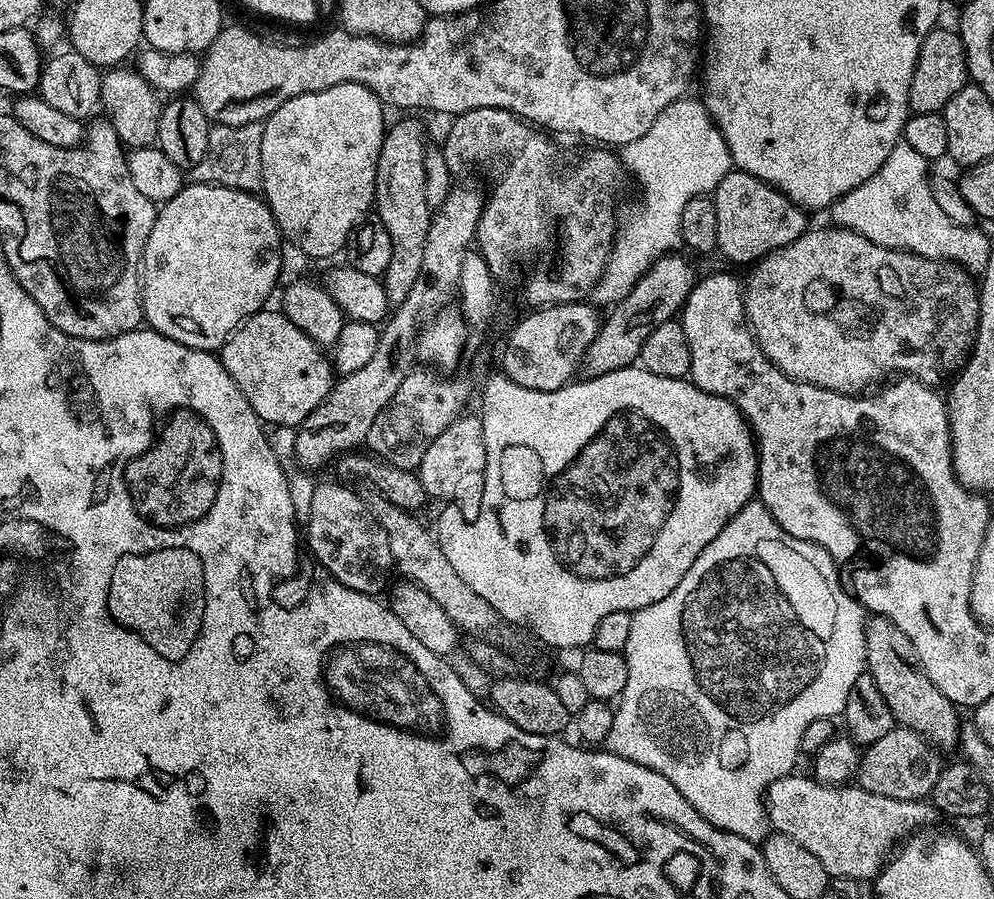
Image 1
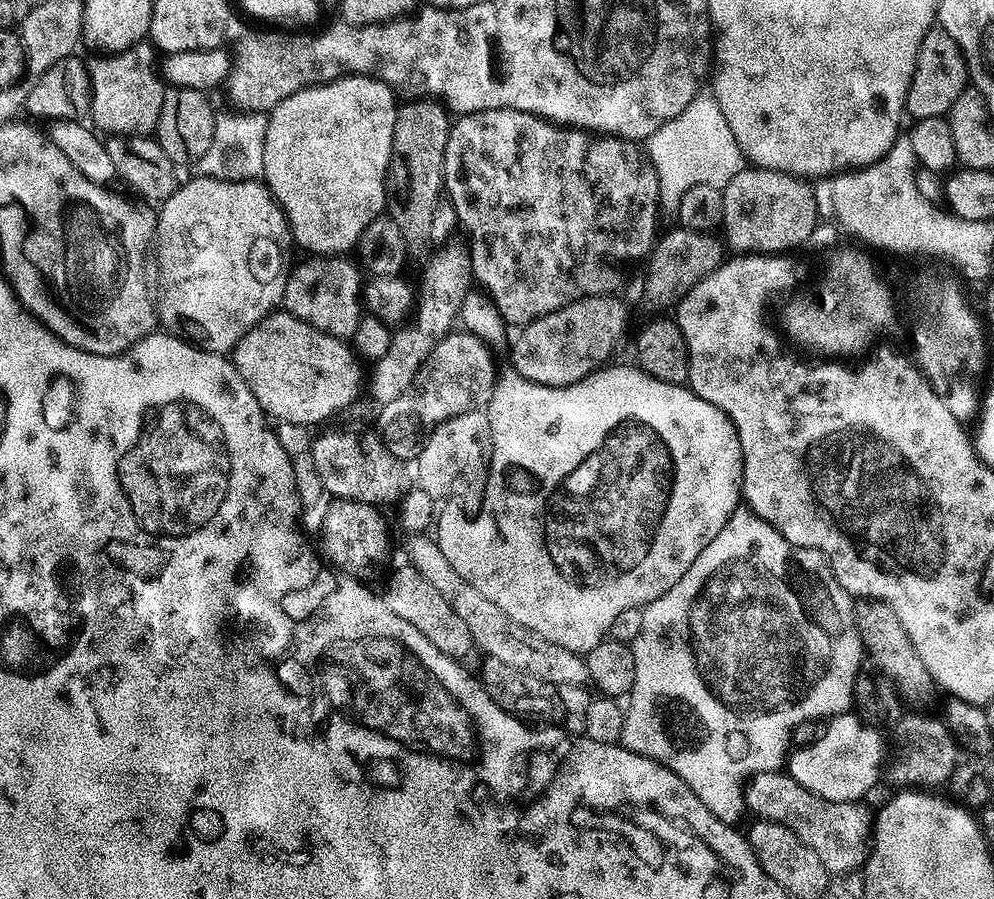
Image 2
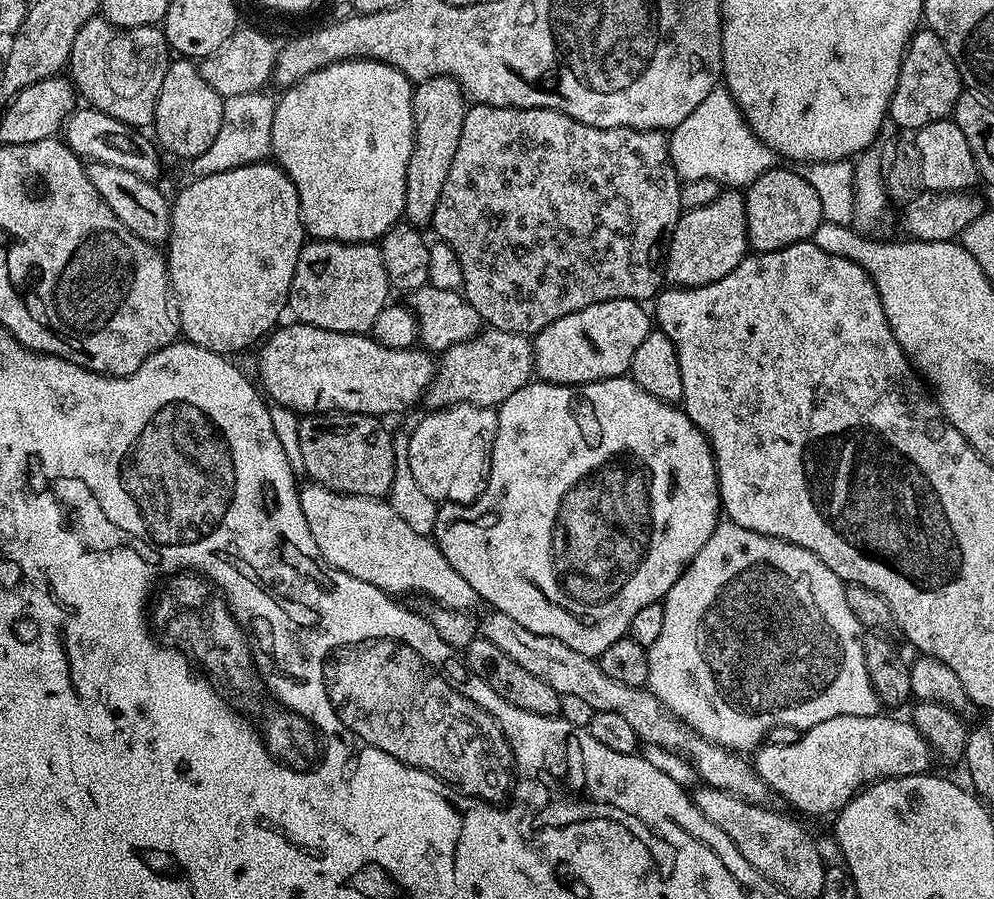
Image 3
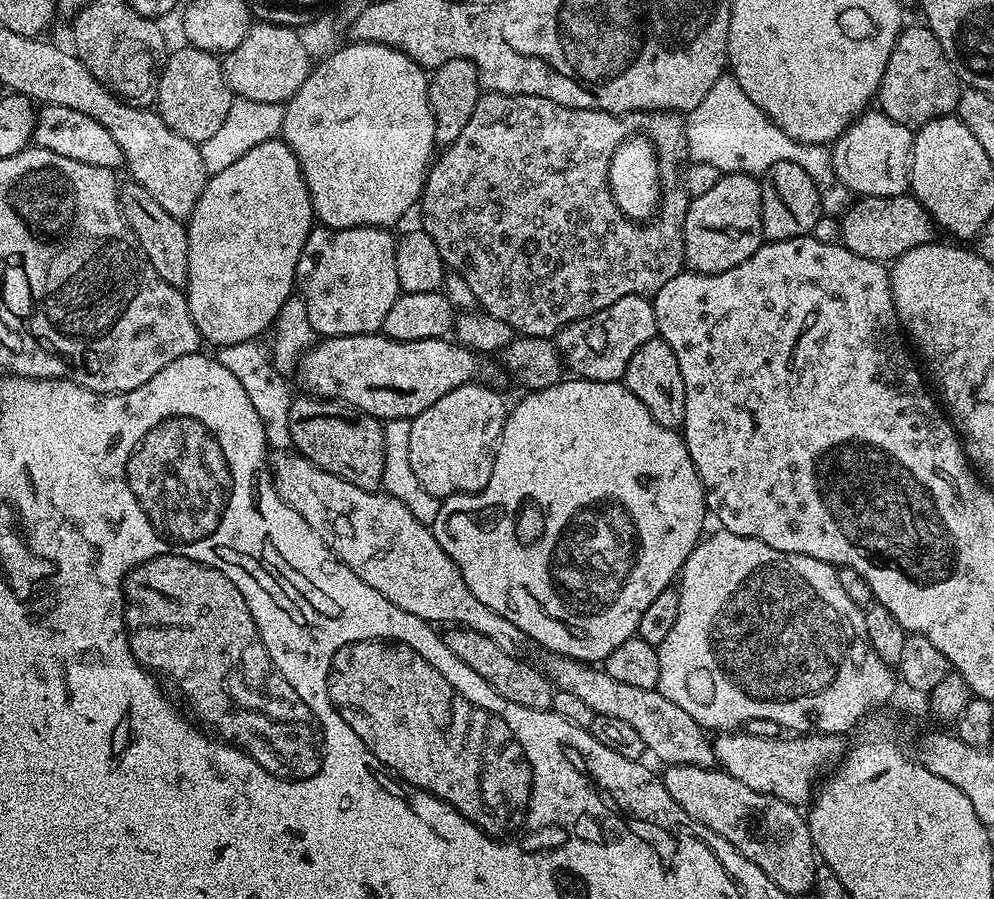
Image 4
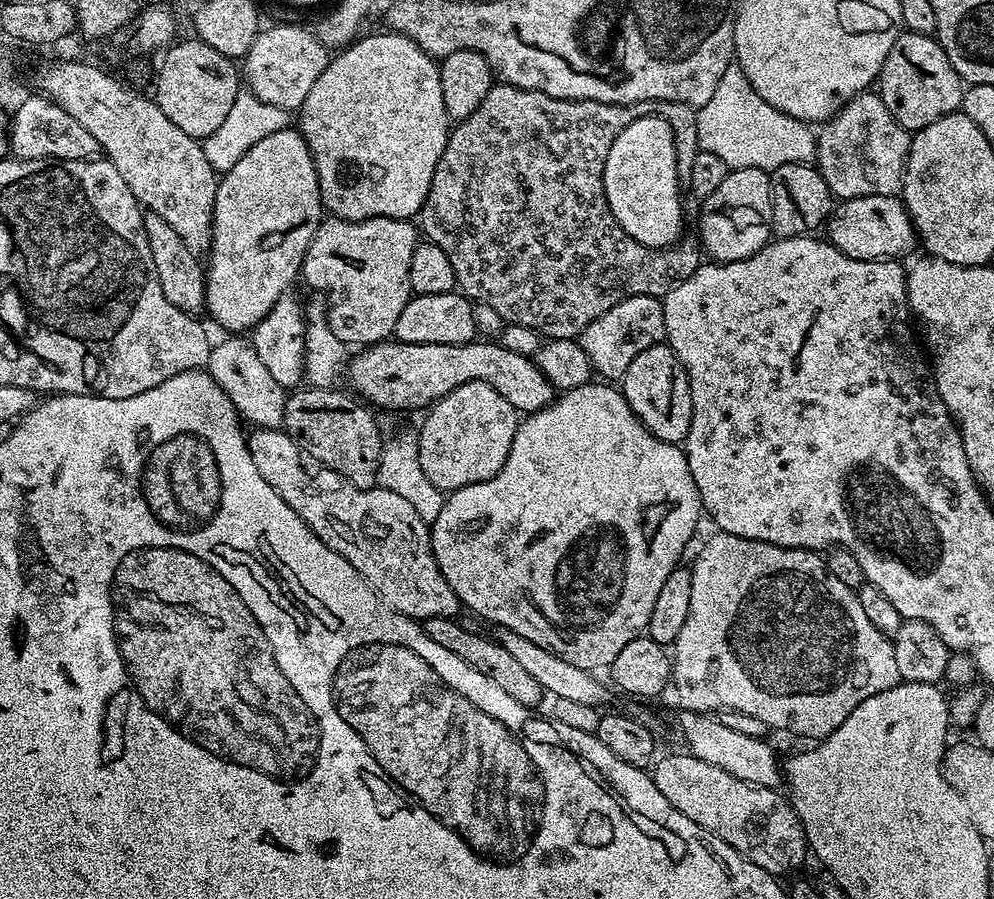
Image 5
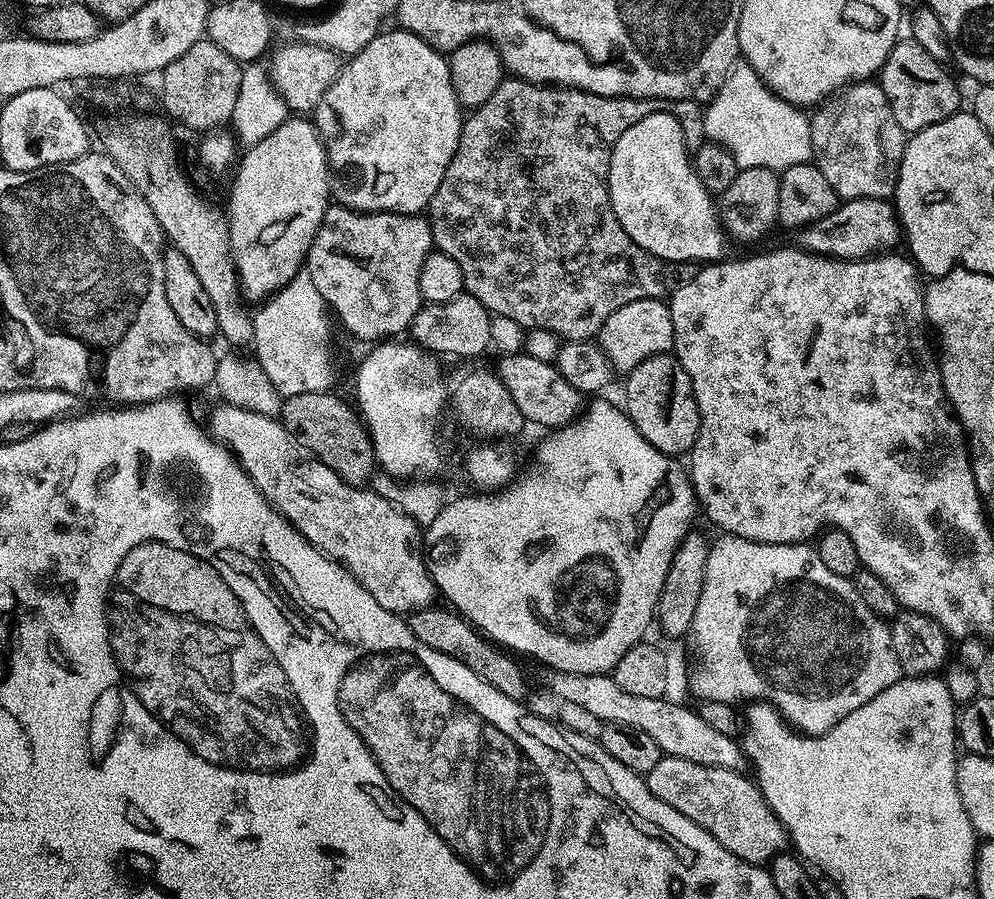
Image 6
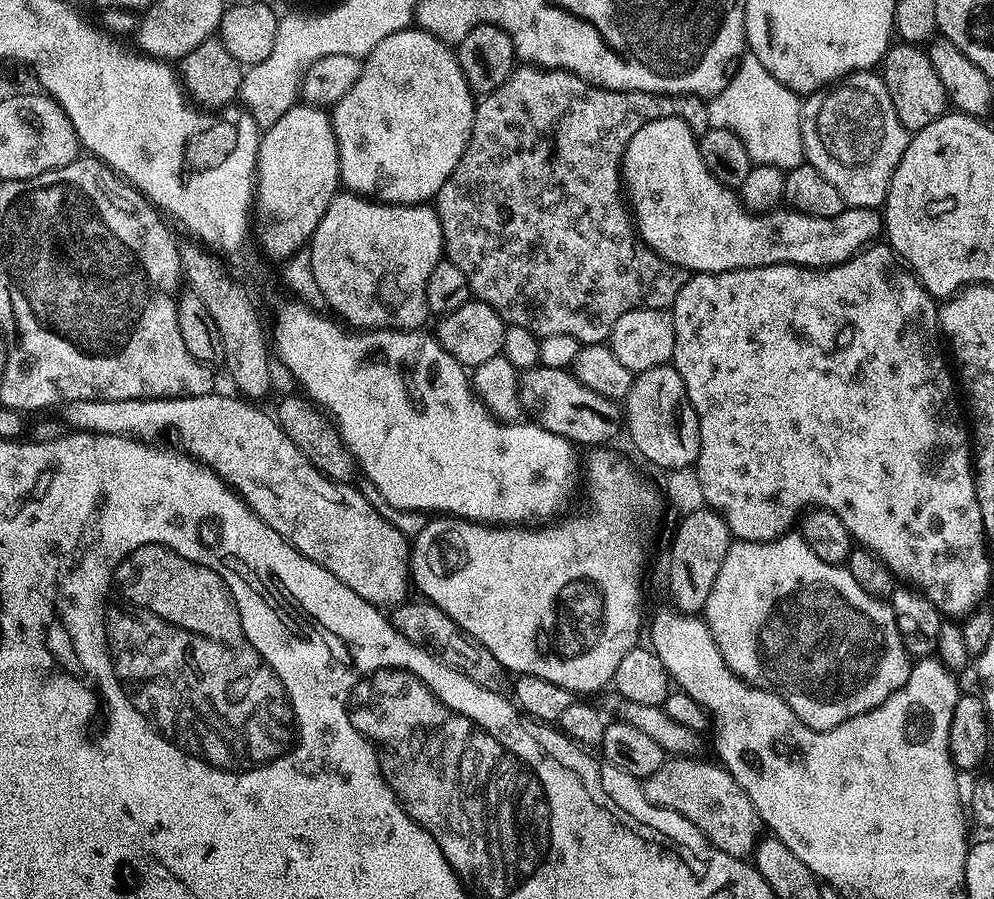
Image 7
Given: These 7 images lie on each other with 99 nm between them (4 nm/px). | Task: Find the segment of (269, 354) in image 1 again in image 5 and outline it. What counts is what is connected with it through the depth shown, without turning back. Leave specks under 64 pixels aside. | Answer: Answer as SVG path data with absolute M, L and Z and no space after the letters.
M381 342L365 347L357 356L353 355L347 364L346 380L352 383L351 391L361 401L380 408L421 408L429 406L442 399L450 390L458 390L458 386L466 386L466 382L486 382L486 386L494 386L510 406L514 406L521 414L531 414L542 410L554 399L552 383L538 370L533 357L514 354L514 350L506 350L502 342L473 342L470 344L402 344L399 342Z

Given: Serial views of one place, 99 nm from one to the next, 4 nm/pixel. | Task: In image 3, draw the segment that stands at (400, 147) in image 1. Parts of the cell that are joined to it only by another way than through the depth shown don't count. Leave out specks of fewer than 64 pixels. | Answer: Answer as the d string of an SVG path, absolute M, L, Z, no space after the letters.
M435 76L421 80L412 90L412 118L414 120L414 150L410 154L410 166L406 168L406 202L404 216L413 226L432 223L434 206L438 206L438 194L446 174L450 174L450 162L458 150L458 138L462 138L462 122L466 111L466 97L460 83L452 76Z

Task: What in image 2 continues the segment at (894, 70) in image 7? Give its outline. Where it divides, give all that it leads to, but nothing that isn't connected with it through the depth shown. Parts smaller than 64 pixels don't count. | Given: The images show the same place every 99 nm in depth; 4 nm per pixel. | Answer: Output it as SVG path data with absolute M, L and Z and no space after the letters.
M933 26L926 38L922 38L922 46L918 46L914 74L910 78L908 93L904 99L904 112L912 115L913 121L935 116L947 117L950 106L954 106L958 94L962 94L969 84L968 64L954 38L950 38L946 30Z

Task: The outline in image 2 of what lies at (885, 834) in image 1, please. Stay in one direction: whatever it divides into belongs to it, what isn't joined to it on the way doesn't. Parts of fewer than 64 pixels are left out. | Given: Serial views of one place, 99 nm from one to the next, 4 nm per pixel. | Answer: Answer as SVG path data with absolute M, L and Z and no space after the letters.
M787 771L757 772L747 778L743 785L744 807L756 818L773 820L786 830L794 830L814 854L818 854L822 866L829 874L854 872L863 865L866 859L866 839L870 834L870 812L860 802L830 802L810 794Z

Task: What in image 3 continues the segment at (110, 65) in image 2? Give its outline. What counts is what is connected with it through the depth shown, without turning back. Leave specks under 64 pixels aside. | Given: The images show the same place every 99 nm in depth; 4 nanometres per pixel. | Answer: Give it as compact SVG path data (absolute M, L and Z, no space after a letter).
M97 14L78 30L68 68L77 93L83 99L85 96L95 111L139 130L155 121L158 94L169 63L170 49L163 27L119 28Z

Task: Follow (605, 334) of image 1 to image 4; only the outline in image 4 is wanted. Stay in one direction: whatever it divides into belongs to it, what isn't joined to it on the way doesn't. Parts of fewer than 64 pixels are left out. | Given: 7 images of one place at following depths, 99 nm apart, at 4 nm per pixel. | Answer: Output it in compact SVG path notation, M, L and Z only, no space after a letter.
M747 172L721 175L720 181L706 194L691 197L684 223L682 260L691 271L722 274L746 262L766 237L762 230L762 190L760 180Z

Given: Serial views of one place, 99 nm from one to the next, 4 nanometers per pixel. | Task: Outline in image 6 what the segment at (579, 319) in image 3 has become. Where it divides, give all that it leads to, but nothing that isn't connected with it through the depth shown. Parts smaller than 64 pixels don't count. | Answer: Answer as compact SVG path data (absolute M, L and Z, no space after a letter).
M663 299L639 300L630 302L630 306L622 306L622 310L614 310L602 326L598 343L613 369L621 374L634 371L639 364L646 362L646 358L671 353L674 348L674 322L668 304Z

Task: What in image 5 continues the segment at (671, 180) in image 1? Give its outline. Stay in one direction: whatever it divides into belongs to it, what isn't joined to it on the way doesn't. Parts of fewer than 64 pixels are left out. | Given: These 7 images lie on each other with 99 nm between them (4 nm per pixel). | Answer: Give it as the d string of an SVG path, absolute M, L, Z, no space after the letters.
M735 62L728 67L726 74L722 74L710 102L702 105L696 117L700 151L718 154L729 169L771 170L783 164L802 164L802 158L815 161L817 133L804 121L790 118L782 114L782 110L774 110L774 106L750 86L746 74L742 74L740 65Z

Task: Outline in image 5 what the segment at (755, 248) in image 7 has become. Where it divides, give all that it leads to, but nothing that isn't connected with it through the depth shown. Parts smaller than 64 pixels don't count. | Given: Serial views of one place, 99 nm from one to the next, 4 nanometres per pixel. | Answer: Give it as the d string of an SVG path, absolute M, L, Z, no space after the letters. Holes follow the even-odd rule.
M643 116L630 122L630 126L614 138L610 154L606 154L606 202L624 233L651 248L667 248L681 239L684 204L676 185L676 159L676 139L660 116ZM859 196L837 203L827 228L828 243L859 260L900 260L918 244L912 215L904 207L903 199L894 196Z

